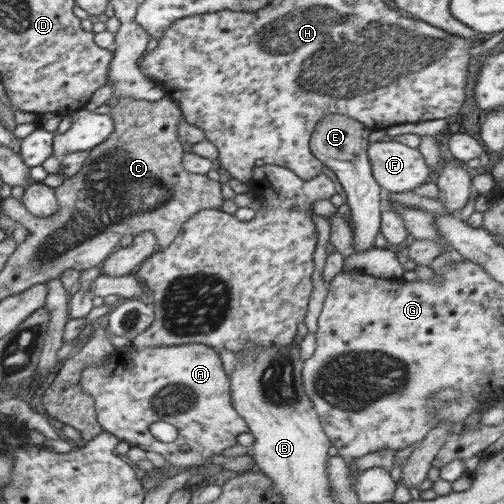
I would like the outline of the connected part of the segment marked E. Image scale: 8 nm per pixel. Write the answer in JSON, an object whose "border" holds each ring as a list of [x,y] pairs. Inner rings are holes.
{"border":[[[331,114],[318,122],[310,140],[311,153],[334,172],[346,193],[346,205],[351,210],[350,223],[354,234],[352,245],[356,253],[364,253],[375,248],[374,240],[380,232],[381,212],[385,209],[382,202],[384,191],[373,178],[367,154],[370,134],[371,130],[362,123],[346,116]]]}

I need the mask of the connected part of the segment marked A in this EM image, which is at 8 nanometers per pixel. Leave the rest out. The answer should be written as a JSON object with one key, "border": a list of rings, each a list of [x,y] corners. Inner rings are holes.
{"border":[[[198,343],[183,345],[162,345],[157,347],[131,348],[120,353],[108,355],[102,363],[94,367],[86,367],[82,371],[80,385],[83,392],[95,398],[95,413],[97,421],[104,431],[115,434],[129,446],[139,446],[148,452],[162,454],[168,465],[177,470],[194,466],[202,466],[208,458],[220,455],[222,450],[236,444],[236,438],[248,432],[245,417],[234,408],[232,398],[233,388],[230,388],[230,378],[222,370],[222,362],[214,347]],[[164,421],[177,425],[180,430],[174,442],[162,442],[152,436],[150,424]]]}

